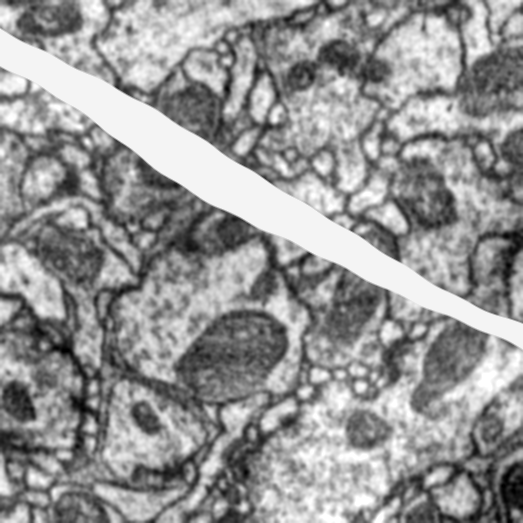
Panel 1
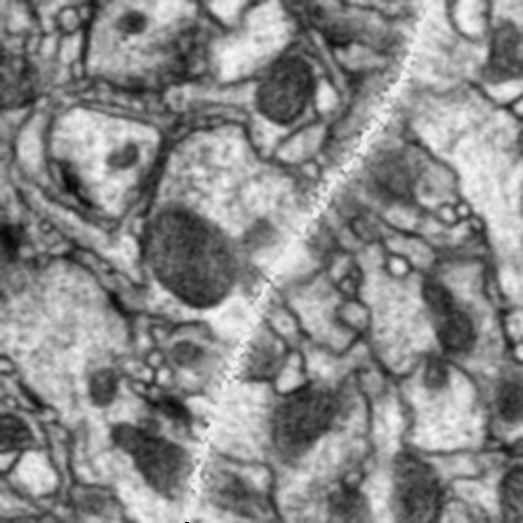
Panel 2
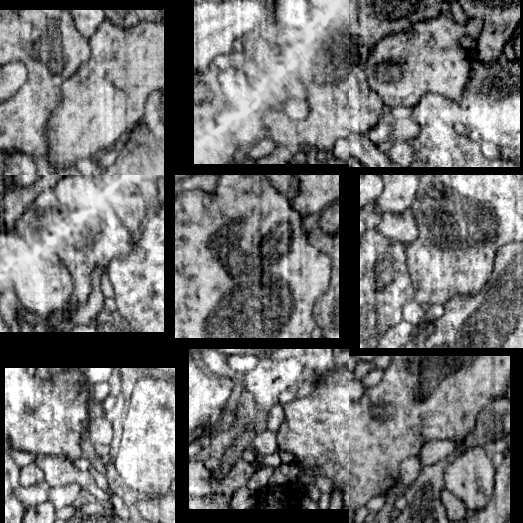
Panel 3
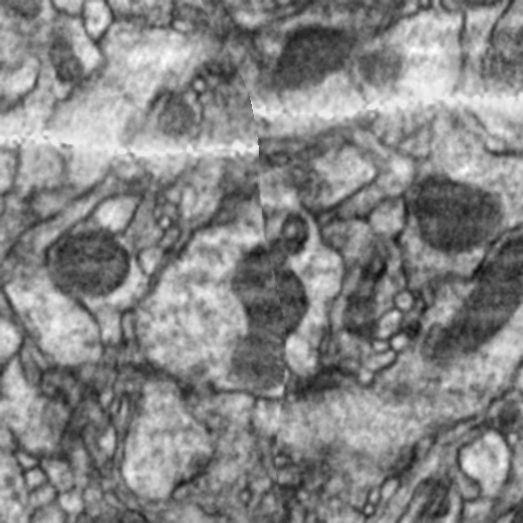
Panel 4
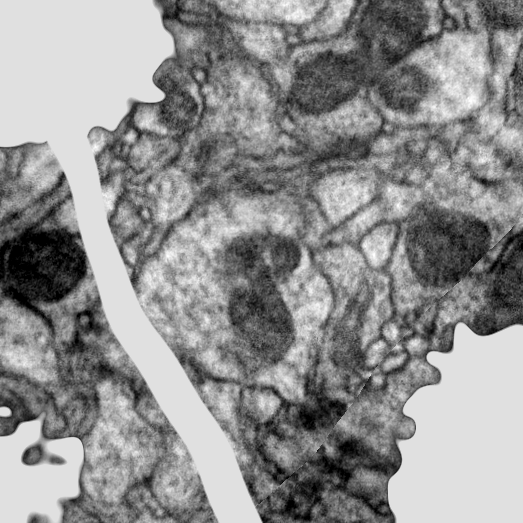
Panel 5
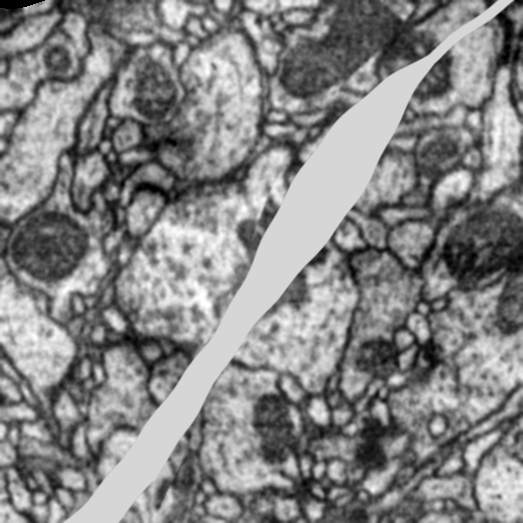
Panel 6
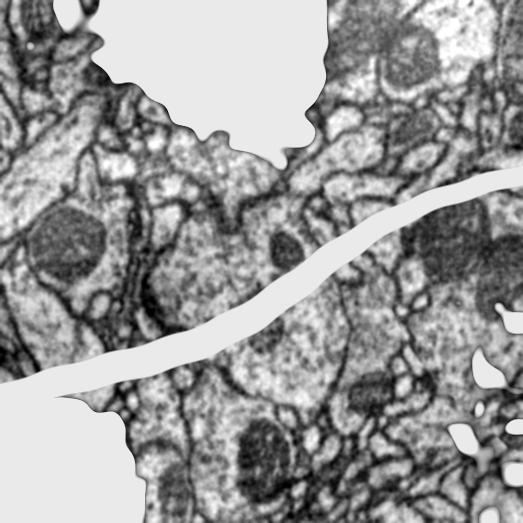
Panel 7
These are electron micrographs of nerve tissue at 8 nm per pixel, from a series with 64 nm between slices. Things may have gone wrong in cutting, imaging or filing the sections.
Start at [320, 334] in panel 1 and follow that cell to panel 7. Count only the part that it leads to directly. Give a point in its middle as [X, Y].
[382, 323]

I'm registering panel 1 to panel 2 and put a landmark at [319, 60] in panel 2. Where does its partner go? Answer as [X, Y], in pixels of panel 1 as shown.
[40, 223]

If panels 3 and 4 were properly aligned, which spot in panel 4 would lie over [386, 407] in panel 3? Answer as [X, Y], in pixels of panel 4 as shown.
[401, 387]

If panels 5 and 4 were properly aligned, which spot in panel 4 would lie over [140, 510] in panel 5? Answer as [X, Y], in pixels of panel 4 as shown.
[186, 507]

